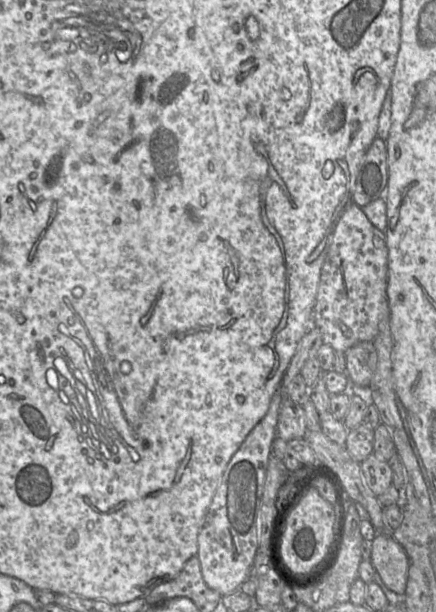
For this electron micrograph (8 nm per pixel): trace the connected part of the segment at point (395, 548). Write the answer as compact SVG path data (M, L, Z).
M377 533L374 538L371 564L385 586L398 595L404 595L410 561L404 548L390 533Z

